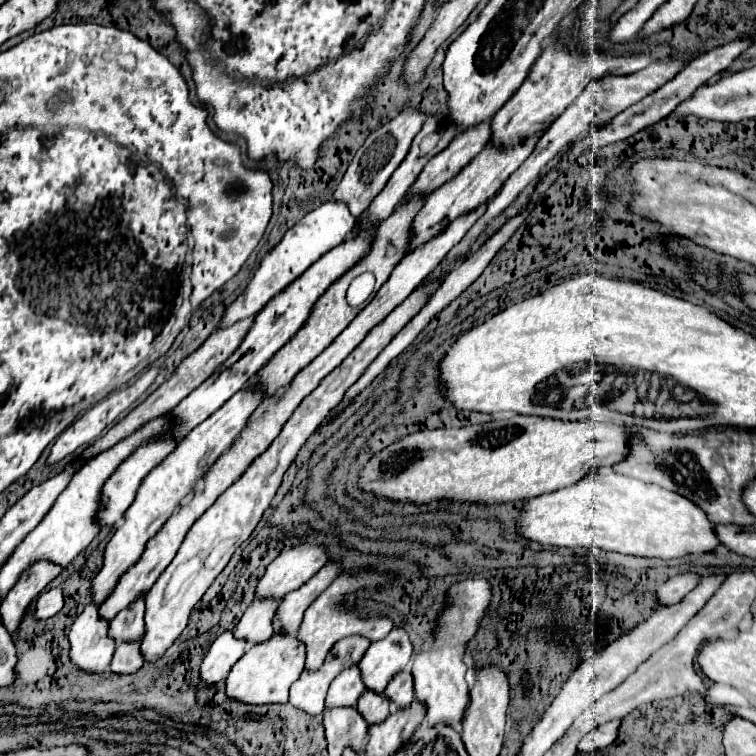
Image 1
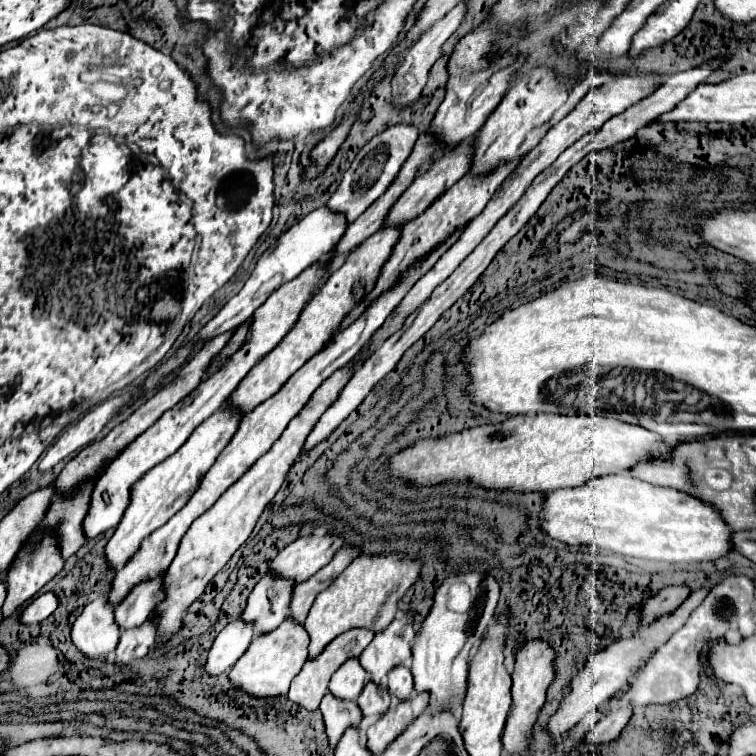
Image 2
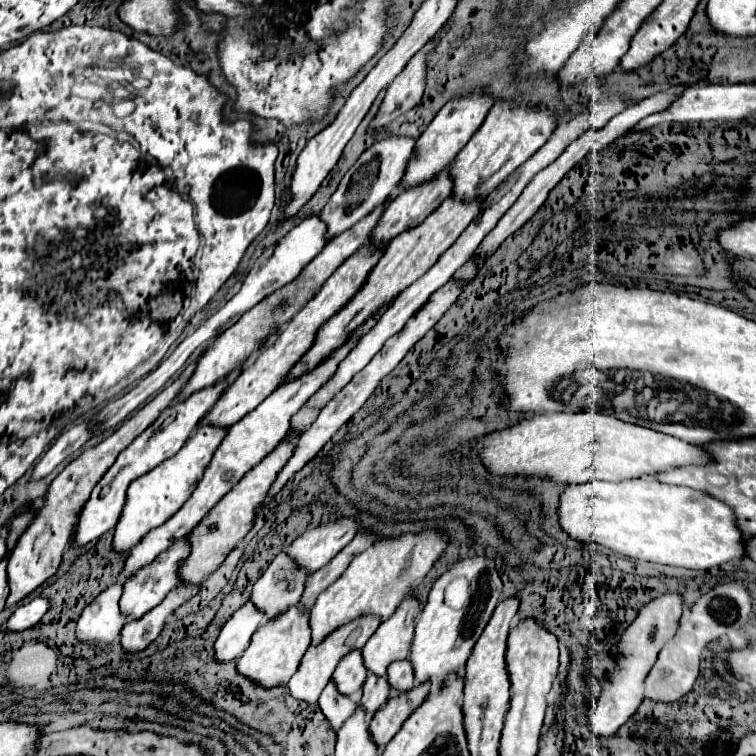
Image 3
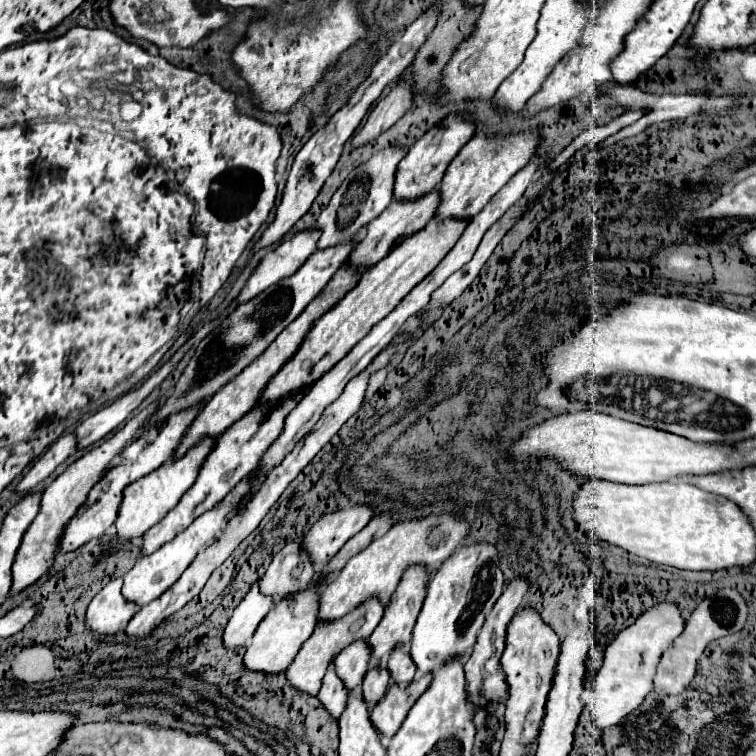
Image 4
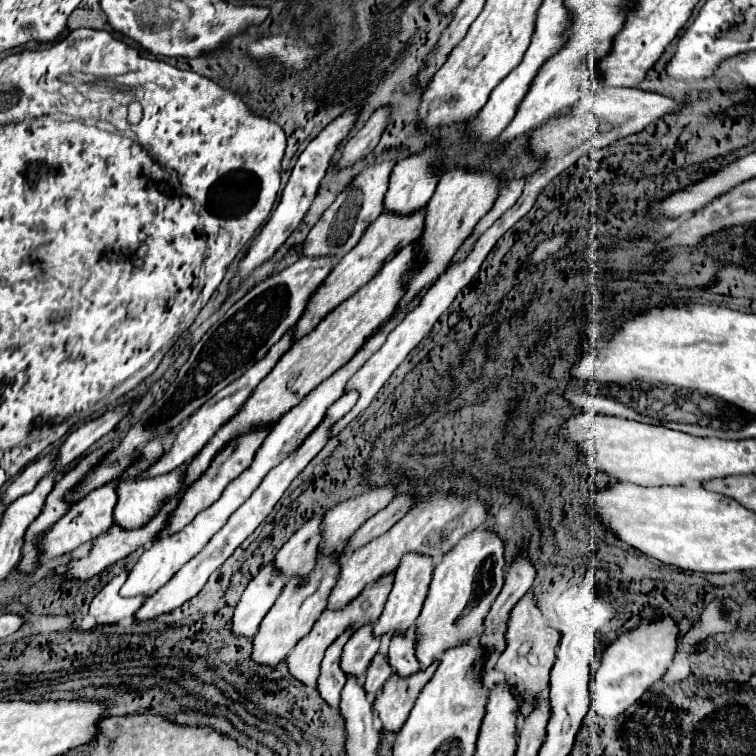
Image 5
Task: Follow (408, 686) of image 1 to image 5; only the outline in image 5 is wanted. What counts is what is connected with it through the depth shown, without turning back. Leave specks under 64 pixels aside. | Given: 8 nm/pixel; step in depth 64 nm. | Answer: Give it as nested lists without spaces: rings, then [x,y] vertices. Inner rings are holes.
[[[408,632],[408,636],[396,636],[396,640],[390,642],[388,662],[400,678],[408,678],[420,670],[420,664],[416,664],[416,656],[412,652],[412,632]]]

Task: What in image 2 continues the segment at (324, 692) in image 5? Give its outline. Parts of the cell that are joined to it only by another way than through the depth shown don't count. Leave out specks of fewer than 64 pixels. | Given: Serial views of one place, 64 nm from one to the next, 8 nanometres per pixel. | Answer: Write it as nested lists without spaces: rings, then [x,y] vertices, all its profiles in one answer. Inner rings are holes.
[[[324,696],[320,704],[320,712],[324,714],[324,724],[326,724],[326,734],[330,740],[332,750],[336,750],[336,744],[340,742],[342,734],[348,728],[358,728],[362,722],[362,712],[356,702],[346,702],[346,700],[332,700],[332,696]]]

